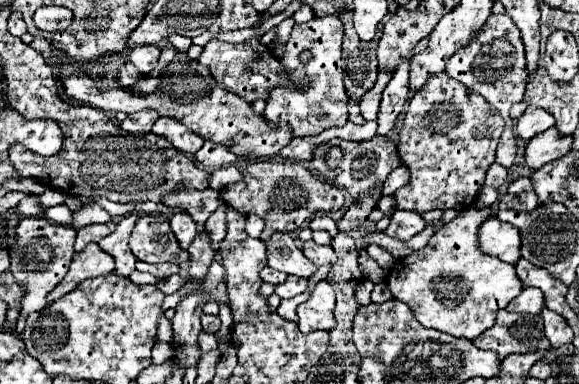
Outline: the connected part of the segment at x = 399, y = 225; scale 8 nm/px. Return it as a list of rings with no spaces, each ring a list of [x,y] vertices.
[[[396,210],[390,218],[390,226],[386,228],[386,234],[398,240],[410,240],[414,234],[422,232],[424,228],[426,228],[426,220],[420,214]]]

